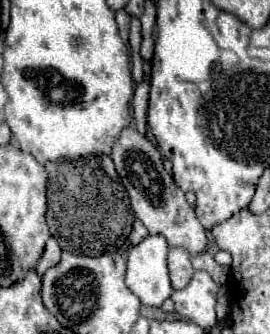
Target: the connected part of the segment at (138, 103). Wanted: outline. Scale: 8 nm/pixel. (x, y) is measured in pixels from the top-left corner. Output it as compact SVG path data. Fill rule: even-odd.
M146 81L136 83L134 89L134 99L132 99L132 111L134 111L134 127L140 133L148 133L148 125L146 125L146 111L148 111L148 91L150 85Z

